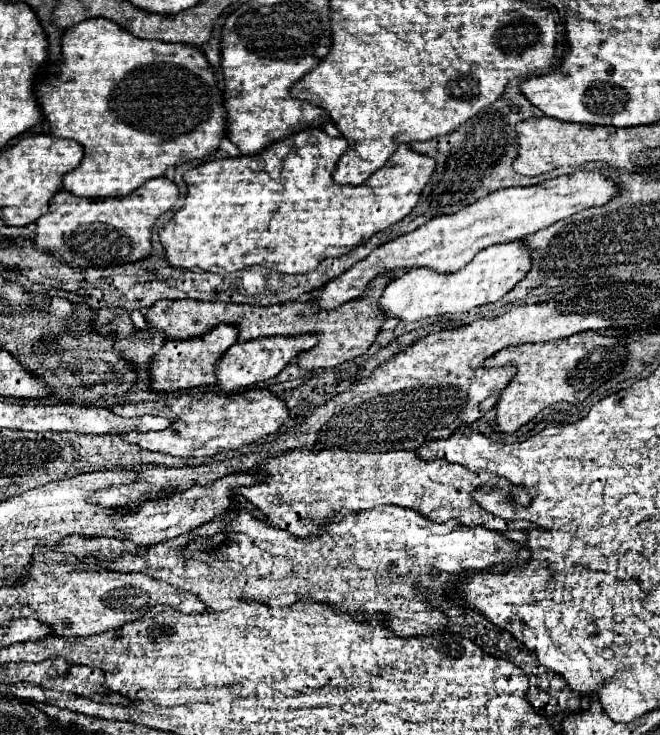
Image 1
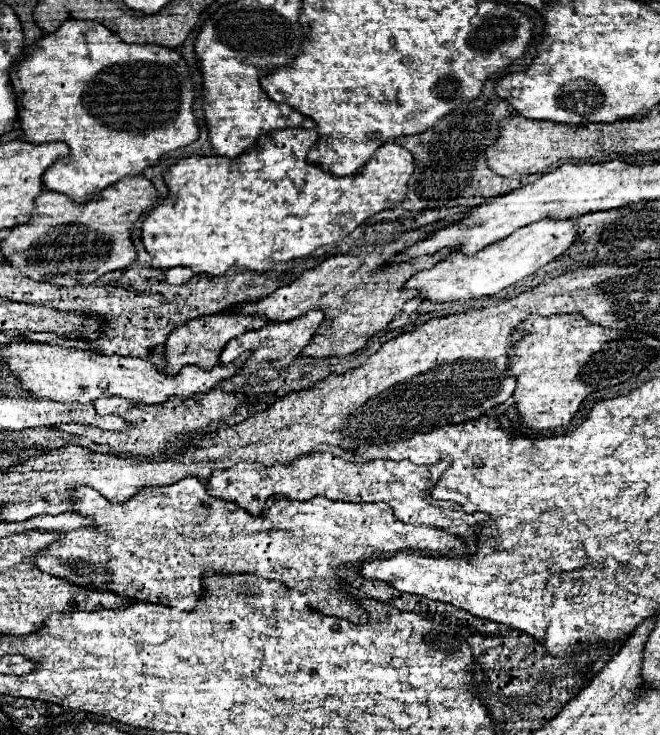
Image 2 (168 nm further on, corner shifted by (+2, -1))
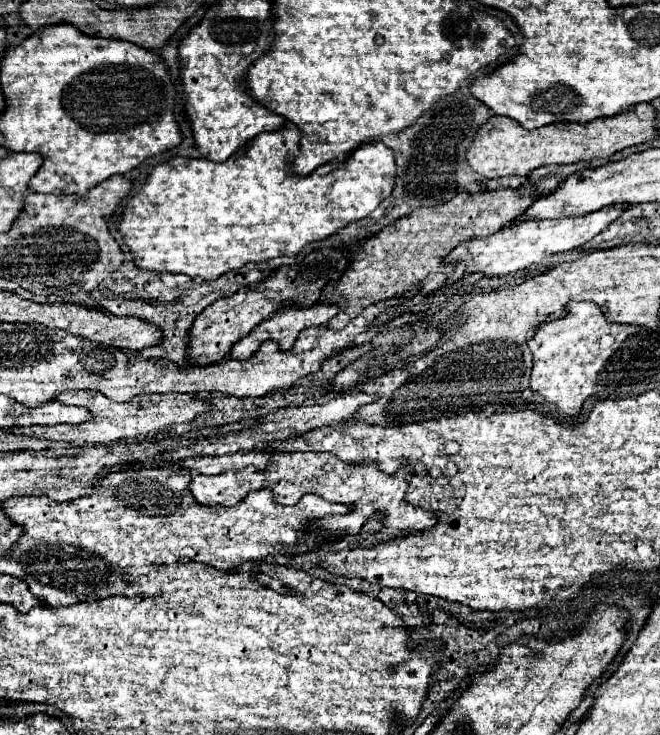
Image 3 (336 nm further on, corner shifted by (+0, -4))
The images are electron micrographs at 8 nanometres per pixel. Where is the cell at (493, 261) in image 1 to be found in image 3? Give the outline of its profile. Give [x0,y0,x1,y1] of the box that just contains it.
[445,207,625,277]

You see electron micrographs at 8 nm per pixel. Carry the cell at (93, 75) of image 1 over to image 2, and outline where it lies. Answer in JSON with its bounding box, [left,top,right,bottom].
[9,20,199,202]

